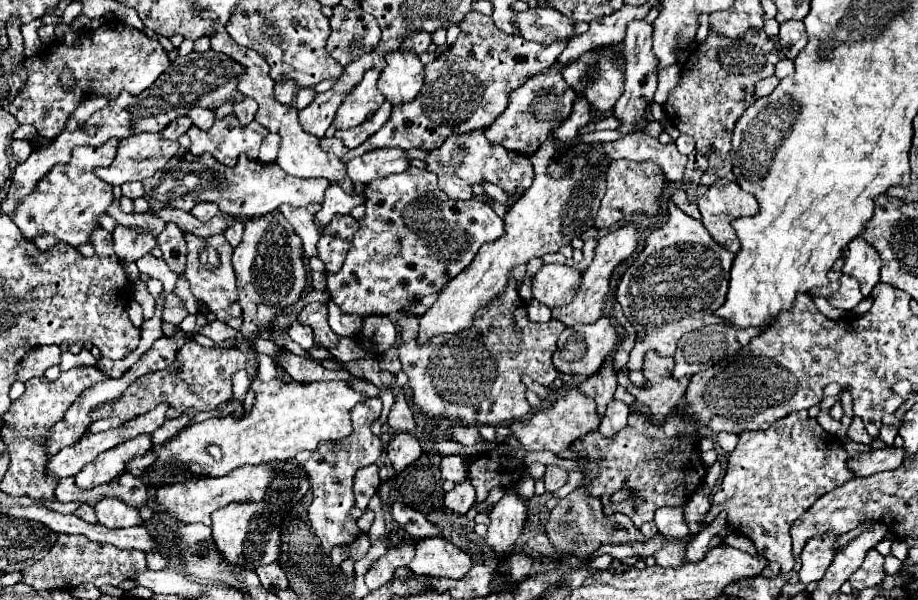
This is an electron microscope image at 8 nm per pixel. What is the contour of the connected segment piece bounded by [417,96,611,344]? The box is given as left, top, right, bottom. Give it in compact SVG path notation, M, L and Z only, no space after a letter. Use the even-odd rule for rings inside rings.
M577 98L575 108L571 116L555 128L555 132L539 146L539 150L531 156L533 168L535 168L535 180L533 184L523 192L521 200L517 200L515 206L511 206L505 214L505 236L495 240L495 244L485 244L475 260L453 280L449 280L443 290L439 292L439 298L435 300L433 306L427 308L423 316L419 316L419 336L417 342L425 344L433 336L445 334L445 332L461 332L471 328L475 314L489 306L495 298L499 298L507 290L509 278L517 278L519 274L525 274L525 266L531 258L539 256L543 258L545 254L557 252L561 246L571 244L575 236L581 236L581 232L587 232L589 228L595 226L595 216L599 210L599 200L603 198L605 192L605 172L609 166L609 156L603 156L603 150L599 144L593 144L593 150L585 156L573 158L573 170L565 178L551 178L547 174L547 164L551 158L561 156L553 144L553 138L563 140L569 146L579 136L579 128L585 126L593 118L589 102L585 98ZM573 218L573 222L565 220Z

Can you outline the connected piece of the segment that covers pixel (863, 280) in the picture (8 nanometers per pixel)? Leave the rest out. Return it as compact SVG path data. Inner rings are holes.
M861 236L851 240L843 248L843 274L849 274L859 280L863 296L869 296L873 286L879 282L879 270L881 270L881 258L879 252Z

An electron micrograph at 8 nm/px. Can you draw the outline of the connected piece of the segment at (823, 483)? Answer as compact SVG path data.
M807 410L793 412L773 422L767 430L741 432L739 444L729 456L727 474L711 498L711 508L701 520L701 528L711 524L719 512L727 512L733 532L747 536L759 556L779 562L781 572L787 574L795 564L789 536L793 522L819 496L853 478L845 466L847 456L843 442L825 432L817 420L811 420Z

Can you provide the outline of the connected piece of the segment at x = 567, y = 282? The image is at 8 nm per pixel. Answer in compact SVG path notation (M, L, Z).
M543 264L533 276L533 298L549 308L569 304L581 288L581 272L567 264Z

